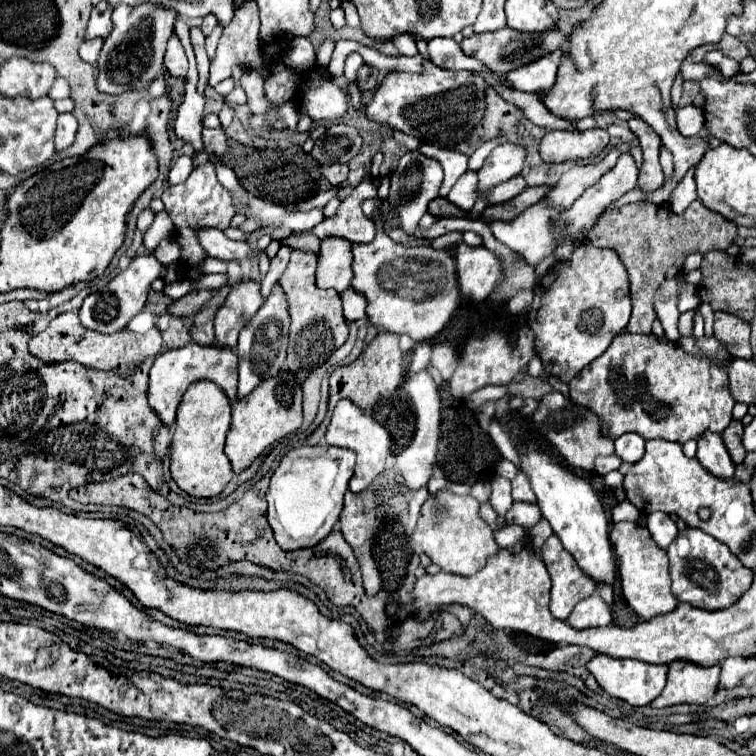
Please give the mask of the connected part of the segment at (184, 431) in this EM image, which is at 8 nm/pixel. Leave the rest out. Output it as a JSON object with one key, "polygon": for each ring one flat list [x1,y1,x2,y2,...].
{"polygon":[[209,381,193,383,177,409,177,421,171,439,171,479,193,497,217,497,233,479,233,469,223,453,225,437,231,425,231,403,227,395]]}

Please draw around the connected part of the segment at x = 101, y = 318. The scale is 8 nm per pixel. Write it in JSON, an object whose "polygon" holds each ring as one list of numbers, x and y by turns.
{"polygon":[[153,255,135,257,131,261,131,265,125,271,121,271,121,275,117,275,113,281,107,283,103,293,93,293,93,295,85,297,85,301,79,309,81,323,99,333,117,333,117,331,125,329,127,323,143,309,143,305,147,301,147,291,149,291,151,283,159,277,159,271,161,271,161,263]]}

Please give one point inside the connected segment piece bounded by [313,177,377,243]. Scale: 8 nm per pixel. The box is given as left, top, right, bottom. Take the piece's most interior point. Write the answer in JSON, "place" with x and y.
{"place":[349,223]}

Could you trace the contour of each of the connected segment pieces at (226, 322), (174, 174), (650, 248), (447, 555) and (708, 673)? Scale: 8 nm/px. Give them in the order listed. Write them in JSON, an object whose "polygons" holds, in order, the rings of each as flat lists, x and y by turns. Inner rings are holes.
{"polygons":[[[237,283,215,317,215,339,219,347,235,347,241,329,255,317,261,305,263,299,259,293,259,283]],[[187,155,179,157,179,159,173,161,173,165,171,165,169,185,179,185,179,183,183,183,183,181,191,175,191,171,193,171,193,159,187,157]],[[693,201,683,215,675,215,667,205,629,203,619,209,603,213,593,231,589,233,589,243,597,247,609,247,619,255,629,275,633,301,633,313,627,329,629,333,651,335,651,327,655,321,653,295,663,283,663,279,679,275,683,271,683,261,689,253,727,249,733,243,735,235,737,235,735,223,723,219,715,211,701,205,699,201]],[[447,489,439,491,437,495,429,495,425,505,421,507,413,541,431,559,431,563,455,575,477,573,485,567,487,559,501,549,493,537,493,529,479,517,479,501,471,495,459,497]],[[671,663,667,673,667,685,663,693,651,703,651,707,671,707,677,703,703,705,717,691,719,665,717,667,689,667,689,663]]]}

